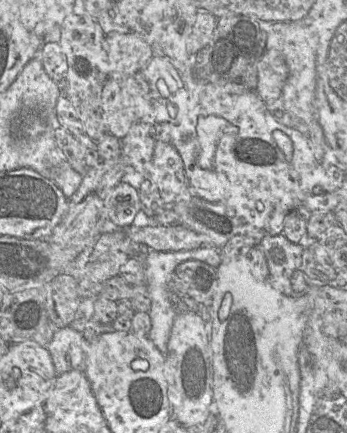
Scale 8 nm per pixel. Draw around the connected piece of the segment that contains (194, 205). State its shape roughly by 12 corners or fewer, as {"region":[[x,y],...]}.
{"region":[[157,140],[149,178],[179,223],[221,249],[266,233],[191,190],[183,159]]}

